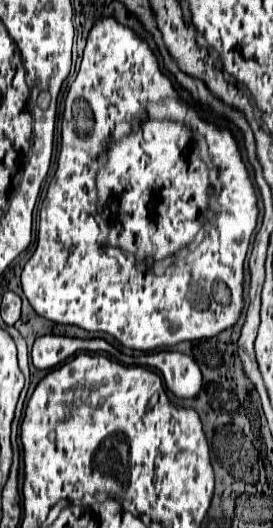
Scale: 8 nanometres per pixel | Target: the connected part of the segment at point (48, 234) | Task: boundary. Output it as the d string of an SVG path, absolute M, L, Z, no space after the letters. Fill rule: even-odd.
M105 18L105 20L101 20L101 22L97 22L93 28L91 28L91 32L89 32L89 38L87 38L87 46L85 46L85 52L83 52L83 60L81 60L81 68L79 68L79 74L77 74L77 78L75 78L75 82L71 84L71 88L69 88L69 96L67 96L67 106L65 106L65 126L69 128L67 130L67 134L61 134L61 152L59 152L59 160L57 160L57 172L55 172L55 176L53 176L53 180L51 180L51 184L49 184L49 190L47 190L47 196L45 196L45 200L43 200L43 204L41 204L41 226L39 226L39 234L37 234L37 248L35 248L35 252L33 252L33 256L29 258L29 262L25 264L25 268L23 268L23 274L21 274L21 288L23 288L23 292L25 296L27 296L27 300L29 300L29 304L33 306L33 310L39 314L39 316L43 316L43 318L47 318L47 320L51 320L51 322L57 322L57 324L75 324L75 326L79 326L79 328L83 328L83 330L89 330L89 332L107 332L107 334L111 334L113 338L117 338L123 346L127 346L127 348L133 348L133 350L155 350L155 348L161 348L161 346L175 346L175 344L179 344L179 342L183 342L183 340L199 340L199 338L211 338L211 336L217 336L221 330L225 330L225 328L229 328L229 326L233 326L235 322L237 322L237 318L239 318L239 312L241 312L241 308L243 308L243 260L245 260L245 254L247 254L247 248L249 248L249 240L251 240L251 234L253 234L253 230L255 230L255 224L257 224L257 196L255 196L255 190L253 190L253 186L251 186L251 180L249 180L249 172L247 172L247 168L245 168L245 164L243 164L243 160L241 160L241 154L239 154L239 148L237 148L237 142L235 142L235 138L231 136L231 132L227 130L227 128L217 128L213 122L205 122L201 116L199 116L198 109L192 107L190 111L187 113L185 117L185 124L193 130L193 132L199 132L201 136L205 136L205 140L207 140L207 146L209 146L209 160L213 162L213 166L217 168L217 172L219 172L219 180L221 180L221 192L219 192L219 196L217 196L217 204L221 206L221 212L219 212L219 216L215 218L215 222L213 222L213 228L211 228L211 232L207 232L205 234L205 240L201 242L195 248L195 250L189 250L189 254L187 254L187 258L179 258L179 256L175 256L175 260L167 266L167 270L161 274L161 276L157 276L155 272L153 272L153 268L151 266L147 266L147 262L153 262L153 260L163 260L165 256L169 256L169 254L175 254L179 248L183 248L185 244L189 244L193 238L195 238L195 234L197 234L197 230L199 230L199 214L201 214L201 210L205 210L205 202L207 202L207 196L209 196L209 178L207 178L207 166L199 160L199 156L197 156L197 152L193 150L193 144L191 144L191 130L185 126L185 124L181 124L181 122L171 122L171 120L165 120L165 122L157 122L157 120L145 120L145 116L147 116L147 106L115 106L117 102L119 104L145 104L143 102L143 94L147 94L145 90L159 90L157 92L157 96L159 94L167 94L167 88L171 86L171 82L169 82L169 78L165 76L165 74L161 74L161 70L159 70L159 64L157 64L157 58L153 56L153 52L149 50L149 46L143 42L143 40L139 40L137 36L135 36L135 32L131 32L129 28L125 28L125 26L121 26L121 24L117 24L113 18ZM133 90L143 90L143 94L141 94L141 98L133 98ZM77 98L83 98L87 104L89 104L89 108L91 108L91 112L93 112L93 130L87 134L87 132L83 132L83 134L79 134L79 130L73 126L73 106L71 106L71 102L75 102ZM141 120L145 120L143 124L141 124L141 128L135 128L127 138L123 138L121 142L111 142L111 146L109 146L109 152L107 152L107 140L109 140L109 136L111 136L111 132L113 132L113 128L115 128L115 124L117 122L129 122L129 124L139 124ZM97 176L97 186L91 186L91 178L95 178Z

